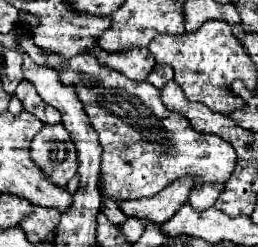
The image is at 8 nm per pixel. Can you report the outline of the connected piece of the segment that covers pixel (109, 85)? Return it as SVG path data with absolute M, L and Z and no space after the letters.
M32 37L24 39L20 43L20 47L24 49L24 53L28 53L32 57L34 63L42 63L42 65L48 63L50 67L60 71L60 79L64 83L70 83L76 87L76 93L78 93L80 101L84 103L84 111L90 119L90 125L100 135L100 145L104 151L102 153L102 169L100 169L100 191L102 191L104 199L122 203L122 201L152 197L158 191L162 191L166 185L170 185L174 179L180 179L180 177L192 177L194 187L204 185L204 183L210 183L210 185L224 183L230 177L230 173L234 171L236 153L234 153L232 145L226 143L218 135L198 133L198 131L190 129L190 121L186 121L186 117L166 109L166 105L162 103L160 89L156 89L152 83L130 81L128 77L122 77L122 73L118 73L114 69L102 69L102 65L98 65L98 61L94 61L94 57L74 57L74 61L70 61L70 67L62 65L62 61L58 61L58 57L50 57L50 53L40 51L34 45Z

